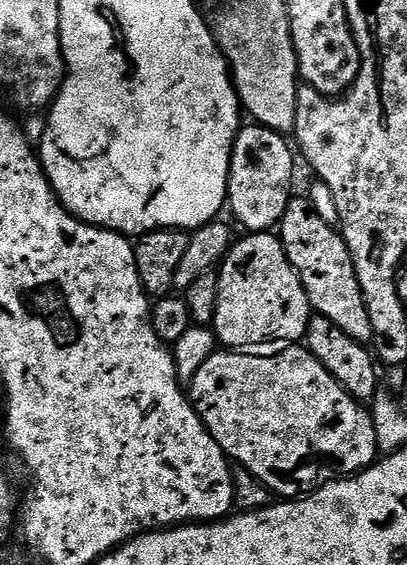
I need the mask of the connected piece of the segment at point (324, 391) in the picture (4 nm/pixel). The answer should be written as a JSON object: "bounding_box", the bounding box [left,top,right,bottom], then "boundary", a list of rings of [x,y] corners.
{"bounding_box":[187,344,379,500],"boundary":[[[289,344],[282,350],[282,354],[234,352],[229,348],[214,352],[207,364],[195,372],[187,393],[201,423],[226,455],[248,470],[266,490],[292,500],[313,494],[328,482],[360,474],[378,461],[379,451],[372,413],[352,398],[304,345]]]}

